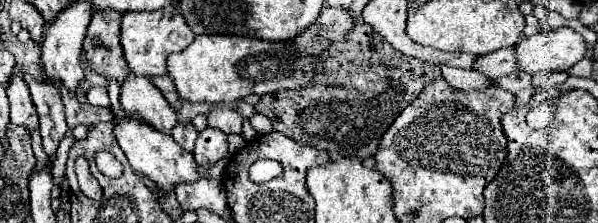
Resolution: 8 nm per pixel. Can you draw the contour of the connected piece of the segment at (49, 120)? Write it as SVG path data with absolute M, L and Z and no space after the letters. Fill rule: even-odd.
M23 73L23 79L25 79L25 83L27 83L29 91L31 91L33 103L35 103L37 113L39 113L43 151L53 161L57 157L57 147L59 147L61 139L67 133L67 123L65 123L61 97L53 89L51 83L37 81L33 75L27 75L27 73Z

